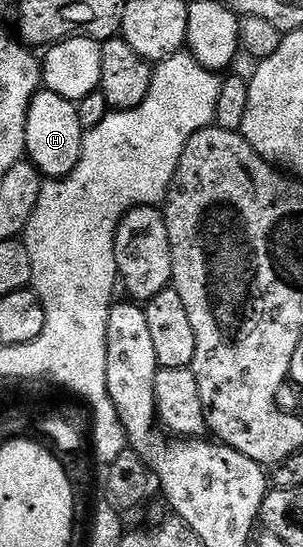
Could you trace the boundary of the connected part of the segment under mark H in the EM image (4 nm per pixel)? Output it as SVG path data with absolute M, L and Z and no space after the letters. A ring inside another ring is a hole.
M44 89L37 92L28 109L25 150L30 162L46 178L65 178L74 171L82 153L85 129L79 123L76 104Z

